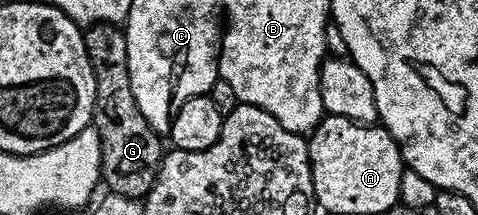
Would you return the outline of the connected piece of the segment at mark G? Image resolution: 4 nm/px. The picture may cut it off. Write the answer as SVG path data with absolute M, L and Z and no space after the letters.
M96 22L85 27L82 39L92 64L92 76L98 82L92 128L100 136L101 181L111 194L145 199L164 157L163 139L151 128L148 120L144 120L144 112L136 108L136 96L132 96L128 72L126 31L113 22Z

